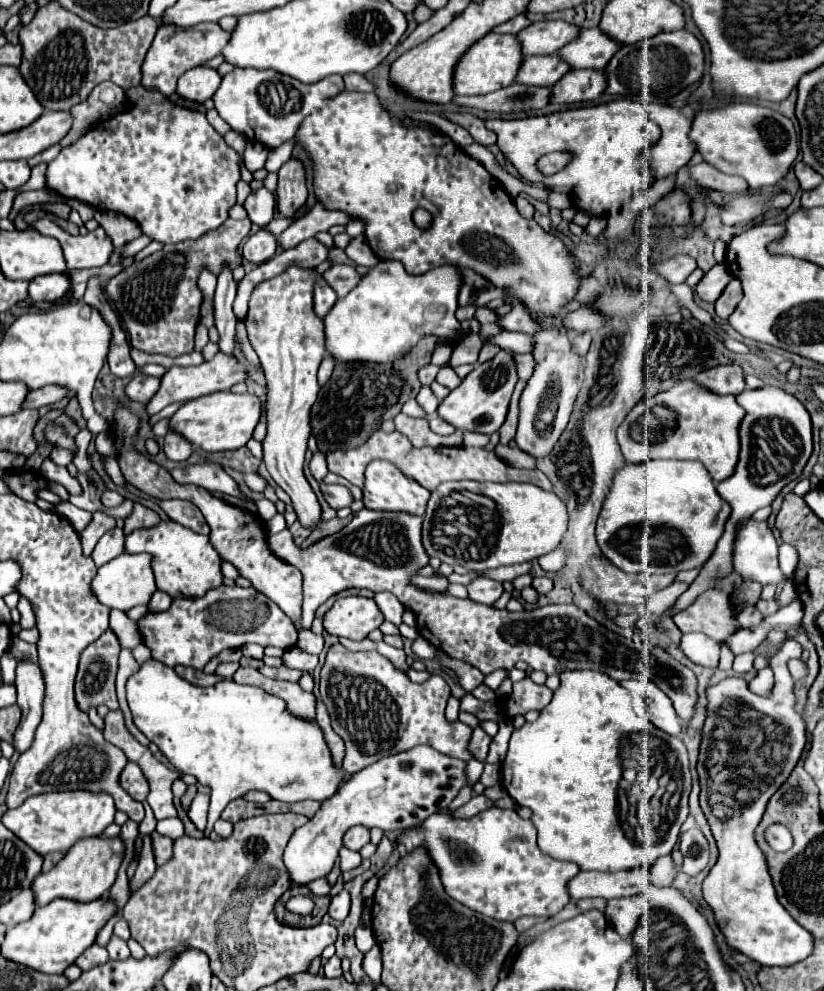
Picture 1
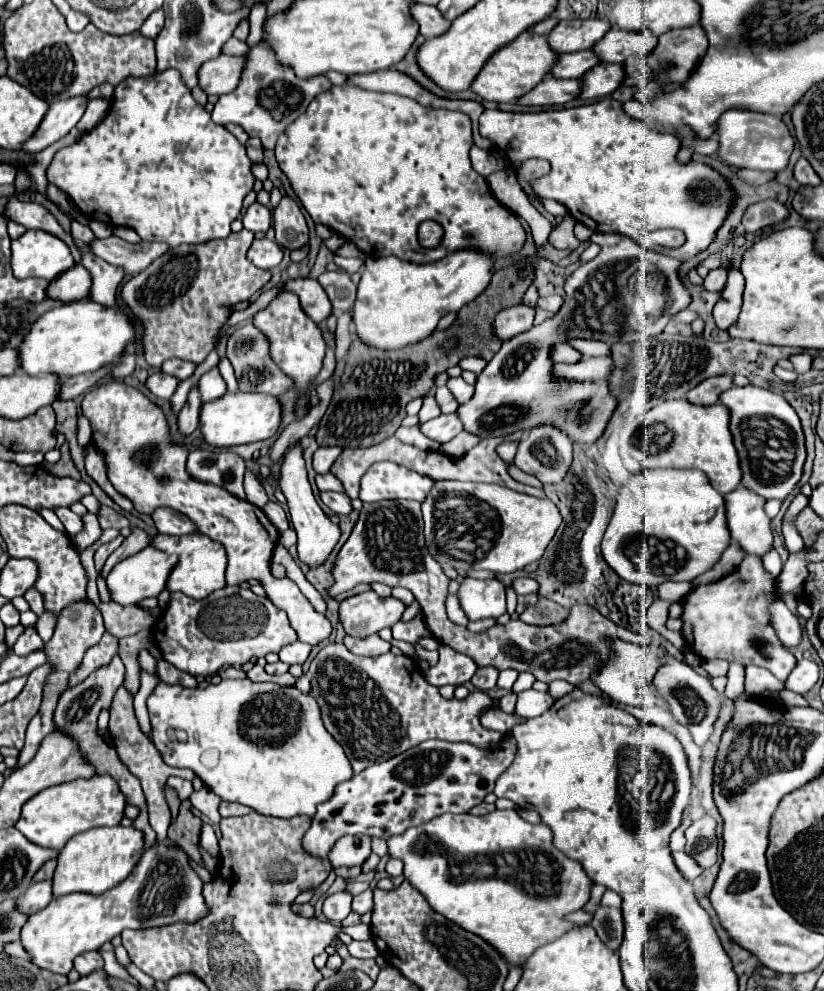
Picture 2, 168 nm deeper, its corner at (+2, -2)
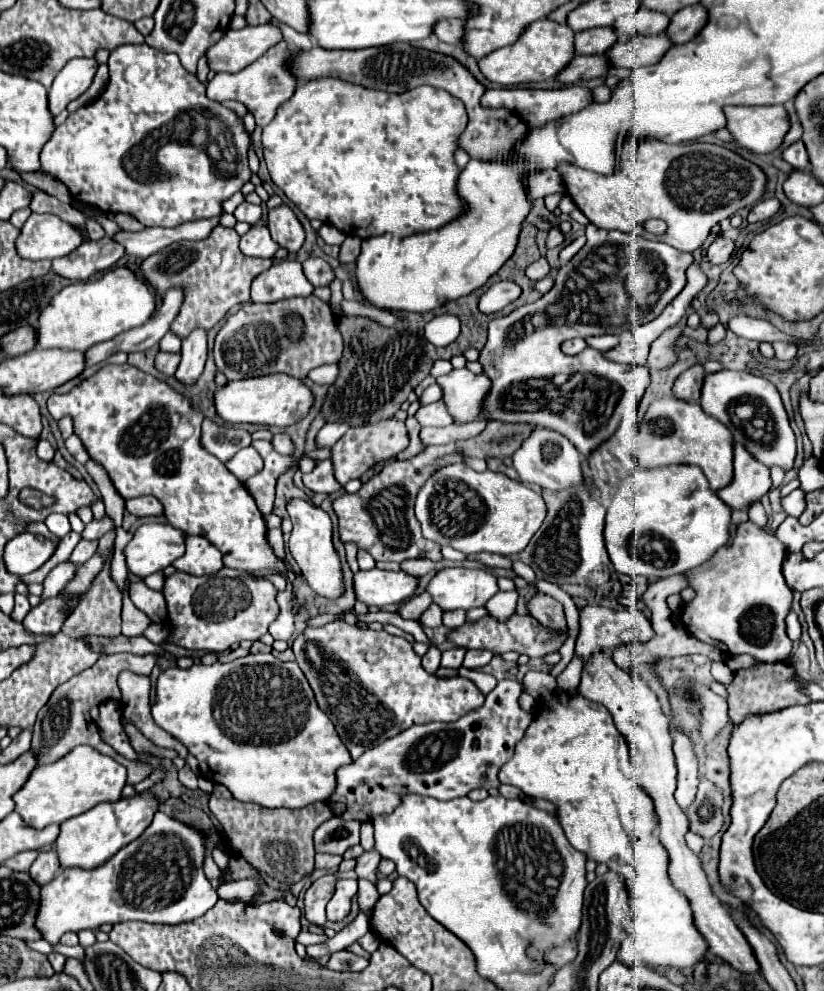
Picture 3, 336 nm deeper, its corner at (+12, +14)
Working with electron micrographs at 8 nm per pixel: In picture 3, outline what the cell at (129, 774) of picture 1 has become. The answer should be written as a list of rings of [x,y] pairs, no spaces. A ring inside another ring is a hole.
[[[113,654],[113,656],[101,656],[91,668],[87,668],[85,672],[81,672],[79,676],[73,676],[69,682],[61,684],[49,698],[49,702],[45,704],[45,708],[39,712],[37,722],[33,726],[33,740],[31,740],[31,752],[37,758],[37,766],[39,764],[51,764],[57,762],[59,758],[63,758],[67,752],[71,752],[75,746],[79,744],[89,744],[93,748],[97,748],[99,752],[115,758],[119,764],[123,764],[129,772],[127,784],[137,784],[141,780],[145,780],[151,774],[151,768],[147,762],[143,760],[127,760],[125,756],[121,756],[119,752],[115,752],[109,744],[105,744],[99,736],[97,724],[89,718],[89,708],[91,706],[99,706],[107,700],[121,700],[121,692],[117,686],[117,676],[121,670],[133,670],[137,674],[151,674],[153,666],[157,664],[159,656],[157,654],[143,654],[143,656],[135,656],[135,654]]]

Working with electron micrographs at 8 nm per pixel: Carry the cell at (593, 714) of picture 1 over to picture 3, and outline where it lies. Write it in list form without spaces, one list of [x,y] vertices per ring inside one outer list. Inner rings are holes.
[[[563,692],[559,702],[547,702],[545,710],[535,716],[531,726],[525,732],[525,738],[517,744],[515,756],[501,768],[499,780],[503,784],[511,784],[521,788],[531,798],[545,798],[557,804],[557,818],[563,826],[563,832],[571,846],[585,852],[587,858],[595,862],[605,862],[611,870],[625,876],[627,886],[631,890],[631,910],[633,922],[627,928],[631,946],[621,948],[621,962],[627,966],[645,964],[645,966],[671,966],[671,968],[691,968],[703,958],[707,950],[707,942],[697,932],[691,916],[689,902],[683,898],[679,890],[675,890],[667,878],[669,856],[661,846],[659,838],[653,834],[657,826],[655,810],[651,798],[645,790],[635,782],[635,768],[631,764],[631,752],[627,738],[617,732],[611,714],[603,704],[591,702],[583,696]],[[625,792],[641,792],[641,794],[625,794]],[[639,854],[639,856],[637,856]],[[632,862],[635,873],[628,874],[628,864]]]

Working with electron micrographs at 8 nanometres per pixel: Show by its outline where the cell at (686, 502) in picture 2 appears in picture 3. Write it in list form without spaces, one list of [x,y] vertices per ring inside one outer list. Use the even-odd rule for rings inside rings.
[[[663,466],[663,468],[637,468],[635,474],[625,478],[617,488],[617,494],[609,506],[605,520],[605,544],[609,558],[617,572],[629,576],[655,576],[665,578],[681,574],[705,564],[711,554],[729,542],[731,528],[731,508],[719,500],[697,466]]]

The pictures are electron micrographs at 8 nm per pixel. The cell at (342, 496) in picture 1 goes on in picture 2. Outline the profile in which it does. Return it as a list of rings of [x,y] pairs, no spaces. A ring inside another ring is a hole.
[[[321,492],[321,500],[339,516],[347,516],[353,510],[349,496],[339,494],[339,492]]]

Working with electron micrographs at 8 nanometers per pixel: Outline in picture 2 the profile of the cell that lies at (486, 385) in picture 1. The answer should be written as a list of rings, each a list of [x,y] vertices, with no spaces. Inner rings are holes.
[[[593,232],[591,242],[601,246],[601,252],[581,264],[565,282],[565,304],[557,314],[563,314],[557,318],[557,314],[551,320],[545,320],[539,326],[533,326],[531,330],[517,334],[503,342],[499,352],[491,358],[491,362],[483,368],[483,372],[477,376],[475,382],[475,394],[471,396],[469,402],[461,404],[457,408],[457,416],[461,416],[463,428],[479,438],[489,438],[489,436],[505,436],[515,430],[531,430],[537,424],[553,424],[567,432],[573,440],[577,442],[593,442],[597,440],[605,424],[609,422],[609,416],[615,408],[613,396],[609,396],[609,390],[605,384],[573,384],[573,382],[559,382],[557,378],[551,376],[551,360],[549,360],[549,348],[555,342],[567,342],[569,338],[593,338],[593,340],[603,340],[607,344],[613,344],[617,340],[623,342],[633,342],[635,332],[641,332],[645,336],[657,336],[663,332],[667,322],[677,314],[679,310],[687,308],[691,302],[691,296],[687,288],[681,284],[677,276],[677,266],[679,262],[645,250],[641,244],[635,240],[629,240],[627,236],[621,234],[601,234]]]

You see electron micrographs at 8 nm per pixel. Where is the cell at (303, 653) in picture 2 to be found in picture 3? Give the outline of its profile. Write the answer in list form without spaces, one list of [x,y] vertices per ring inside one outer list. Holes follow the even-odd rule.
[[[287,584],[285,590],[277,592],[277,604],[279,604],[279,616],[269,626],[269,634],[275,640],[289,640],[293,634],[293,606],[291,606],[291,590],[293,586]]]

